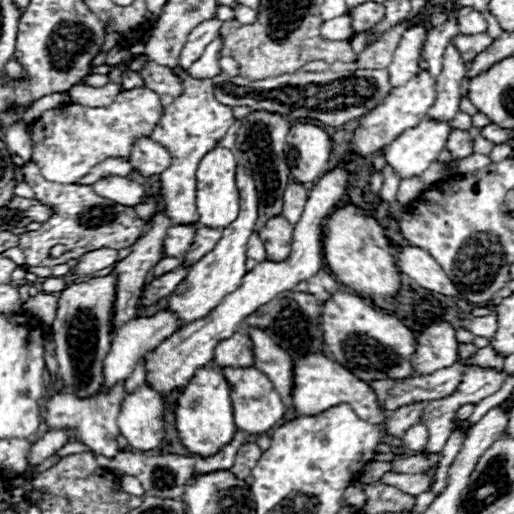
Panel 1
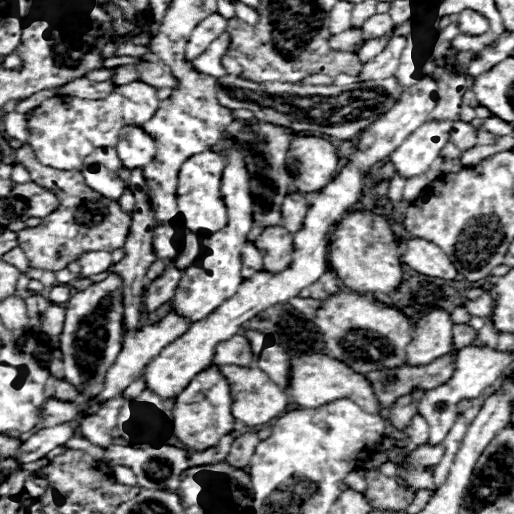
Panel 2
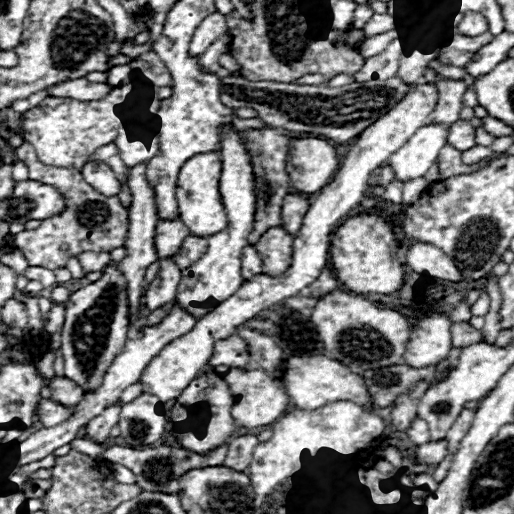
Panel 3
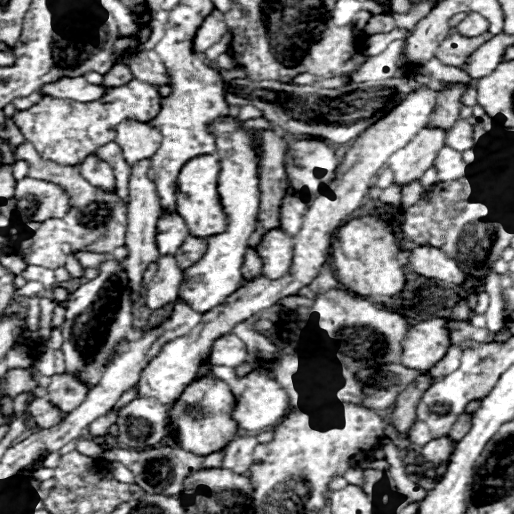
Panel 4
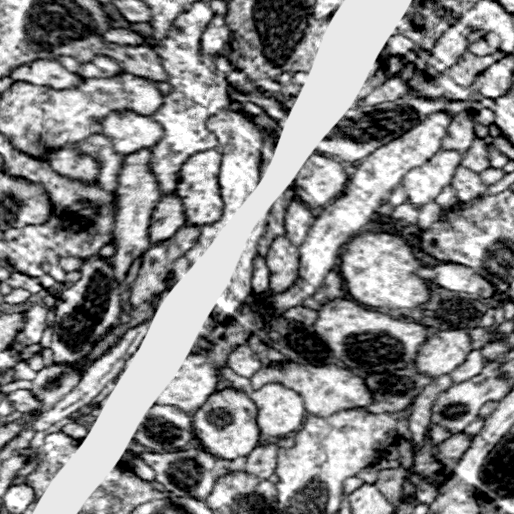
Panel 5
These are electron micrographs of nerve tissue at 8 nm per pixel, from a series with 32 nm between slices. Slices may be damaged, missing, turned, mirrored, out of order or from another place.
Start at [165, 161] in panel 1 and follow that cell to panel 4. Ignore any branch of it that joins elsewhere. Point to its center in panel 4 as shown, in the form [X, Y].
[139, 141]

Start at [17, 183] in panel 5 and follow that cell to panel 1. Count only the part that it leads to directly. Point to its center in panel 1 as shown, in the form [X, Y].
[23, 211]

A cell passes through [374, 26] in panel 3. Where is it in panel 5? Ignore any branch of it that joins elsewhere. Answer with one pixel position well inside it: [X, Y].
[396, 47]

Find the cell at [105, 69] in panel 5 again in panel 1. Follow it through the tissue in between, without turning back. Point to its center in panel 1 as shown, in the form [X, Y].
[131, 80]

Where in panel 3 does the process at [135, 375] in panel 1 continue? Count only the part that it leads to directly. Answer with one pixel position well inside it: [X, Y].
[133, 392]

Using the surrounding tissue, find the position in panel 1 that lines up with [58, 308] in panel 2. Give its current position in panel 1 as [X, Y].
[51, 296]

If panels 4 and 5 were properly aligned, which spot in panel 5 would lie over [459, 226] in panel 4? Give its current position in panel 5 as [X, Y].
[483, 242]

